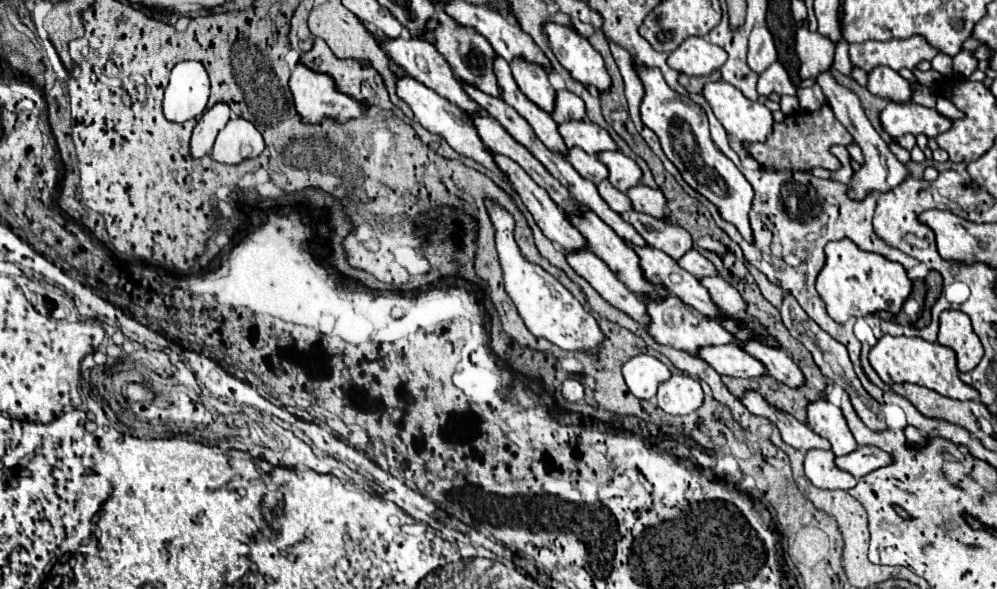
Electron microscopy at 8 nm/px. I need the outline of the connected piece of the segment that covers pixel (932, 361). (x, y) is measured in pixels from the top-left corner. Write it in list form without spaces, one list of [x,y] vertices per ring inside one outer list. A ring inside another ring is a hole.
[[[884,335],[872,349],[870,349],[870,365],[880,375],[880,379],[888,385],[894,383],[916,383],[928,389],[938,391],[944,397],[950,399],[978,399],[980,393],[974,387],[968,387],[958,377],[956,367],[956,353],[950,347],[944,347],[940,343],[930,343],[920,337],[892,337]]]

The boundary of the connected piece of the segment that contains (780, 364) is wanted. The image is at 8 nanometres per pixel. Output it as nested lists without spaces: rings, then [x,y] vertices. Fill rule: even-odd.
[[[742,343],[740,345],[746,353],[762,361],[768,369],[768,375],[772,375],[776,381],[788,385],[788,387],[802,387],[804,385],[804,375],[800,367],[788,357],[786,351],[766,347],[762,343]]]

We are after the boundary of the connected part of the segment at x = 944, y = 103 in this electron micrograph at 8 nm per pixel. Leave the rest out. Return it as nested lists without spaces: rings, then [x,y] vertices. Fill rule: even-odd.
[[[938,97],[936,109],[938,109],[942,115],[946,115],[948,119],[954,119],[954,121],[958,121],[958,119],[962,119],[962,117],[964,117],[964,113],[962,113],[960,109],[956,109],[956,107],[954,107],[948,99],[944,99],[944,97]]]

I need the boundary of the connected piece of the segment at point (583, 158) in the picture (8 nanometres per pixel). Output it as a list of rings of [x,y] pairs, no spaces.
[[[578,147],[570,149],[566,161],[568,161],[584,179],[588,179],[588,181],[592,181],[592,183],[596,183],[596,185],[598,185],[600,181],[608,179],[608,167],[604,167],[604,163],[600,163],[596,155],[588,155],[588,153],[580,151]]]

